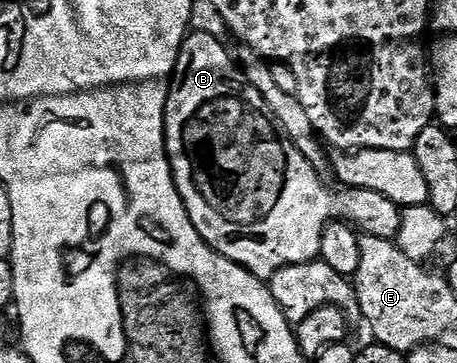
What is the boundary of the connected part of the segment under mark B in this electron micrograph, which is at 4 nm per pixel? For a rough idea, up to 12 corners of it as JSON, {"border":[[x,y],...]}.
{"border":[[211,34],[167,88],[175,187],[210,250],[269,280],[342,220],[398,239],[333,194]]}

